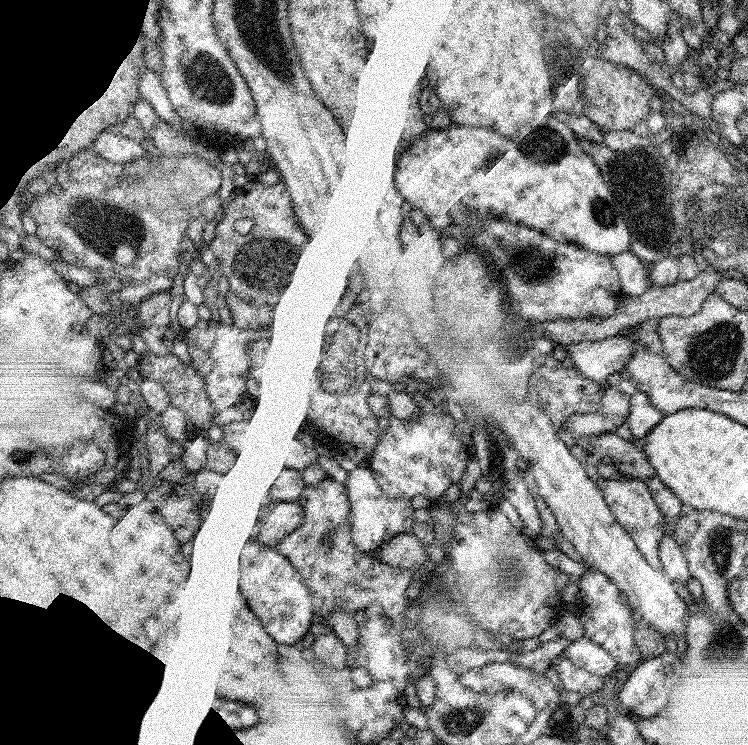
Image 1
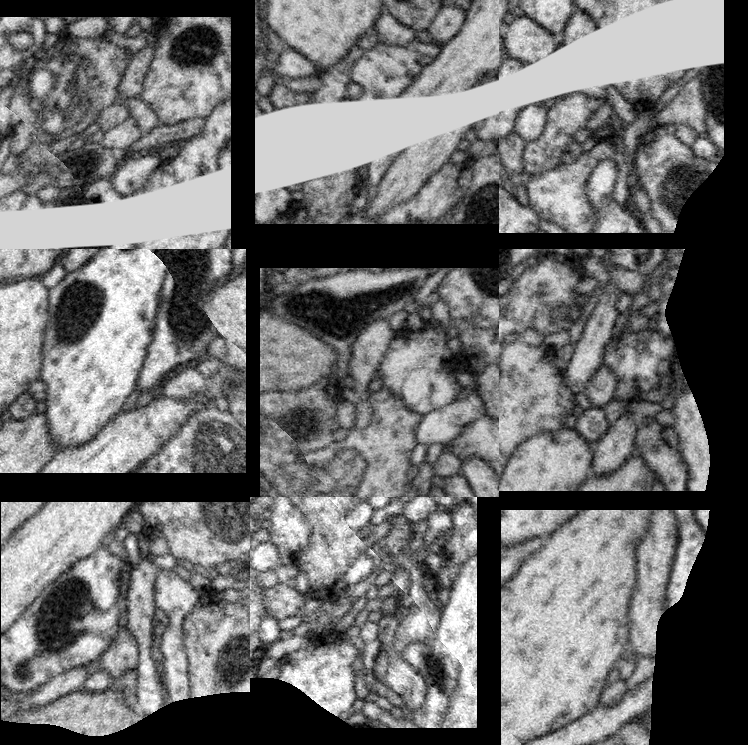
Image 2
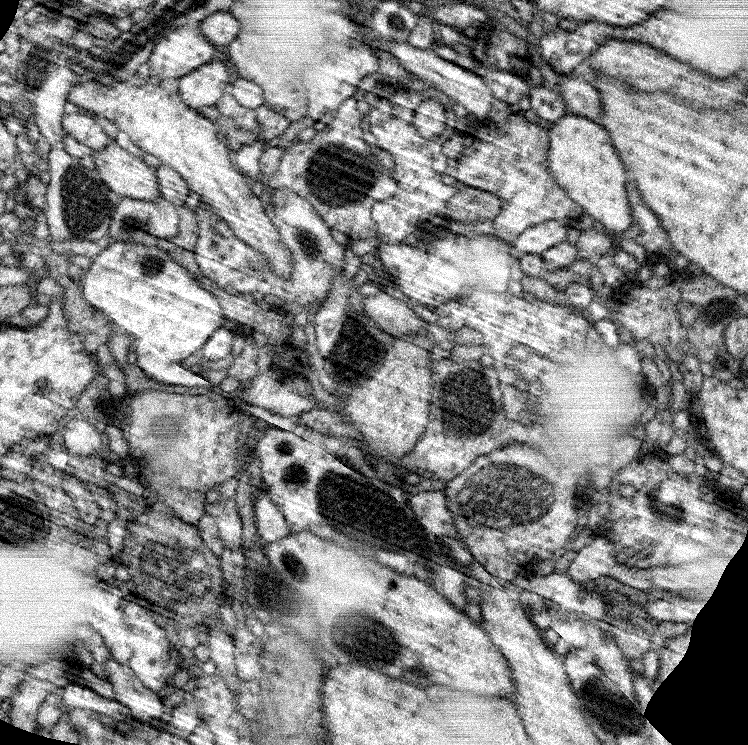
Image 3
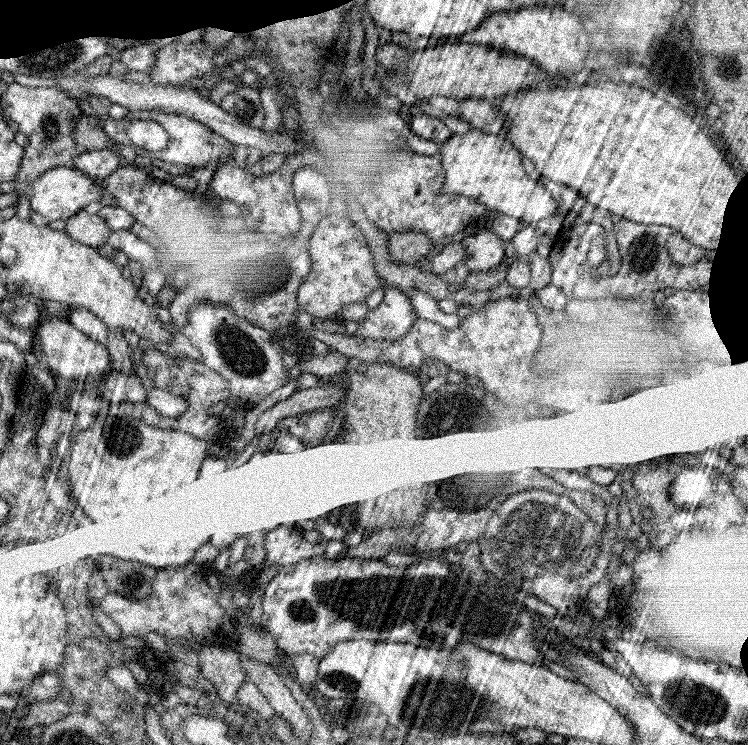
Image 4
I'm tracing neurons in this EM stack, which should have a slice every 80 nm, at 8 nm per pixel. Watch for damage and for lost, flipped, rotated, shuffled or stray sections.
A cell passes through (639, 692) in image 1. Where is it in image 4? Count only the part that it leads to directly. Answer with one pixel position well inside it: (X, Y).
(89, 228)

